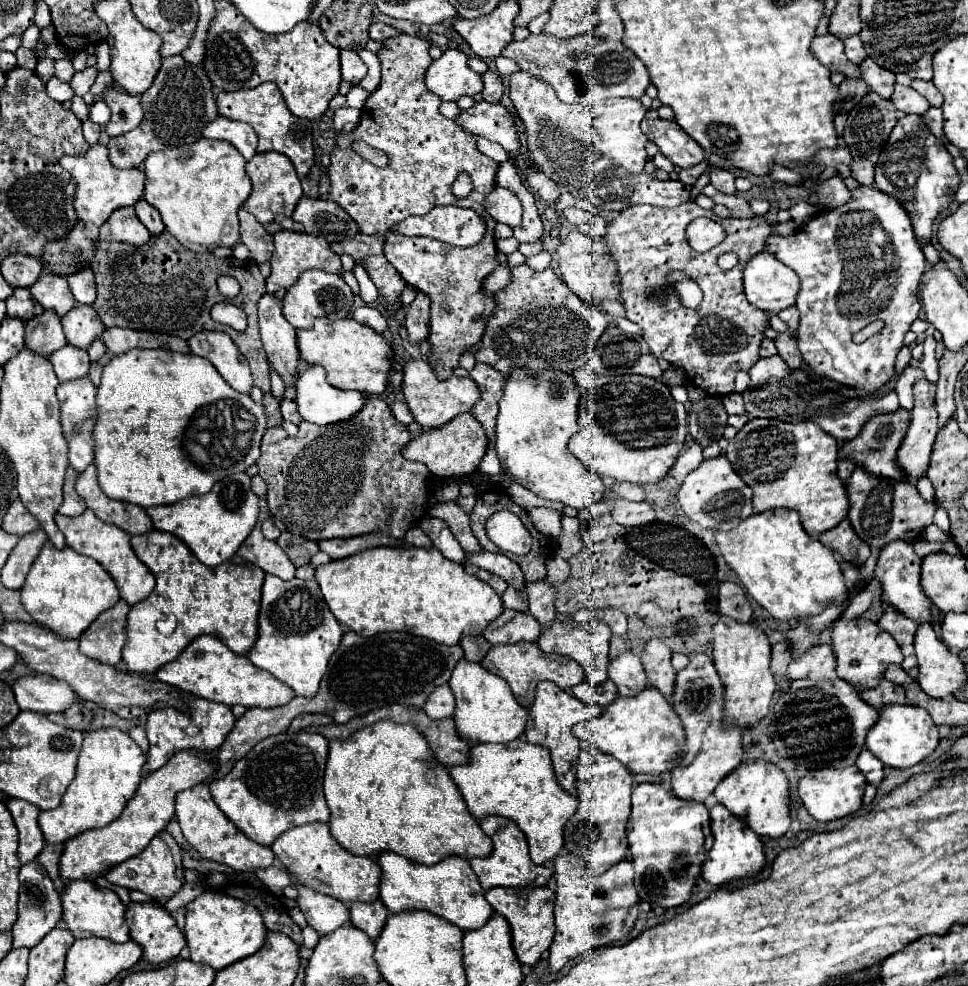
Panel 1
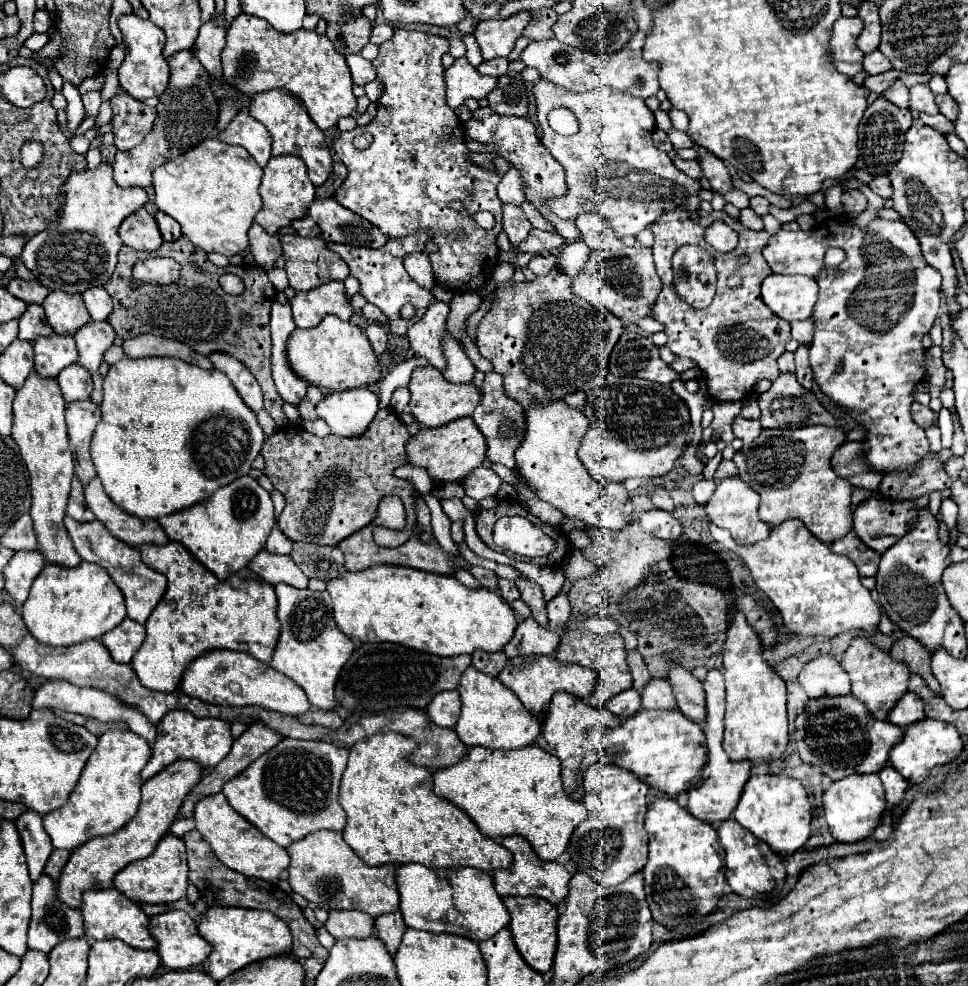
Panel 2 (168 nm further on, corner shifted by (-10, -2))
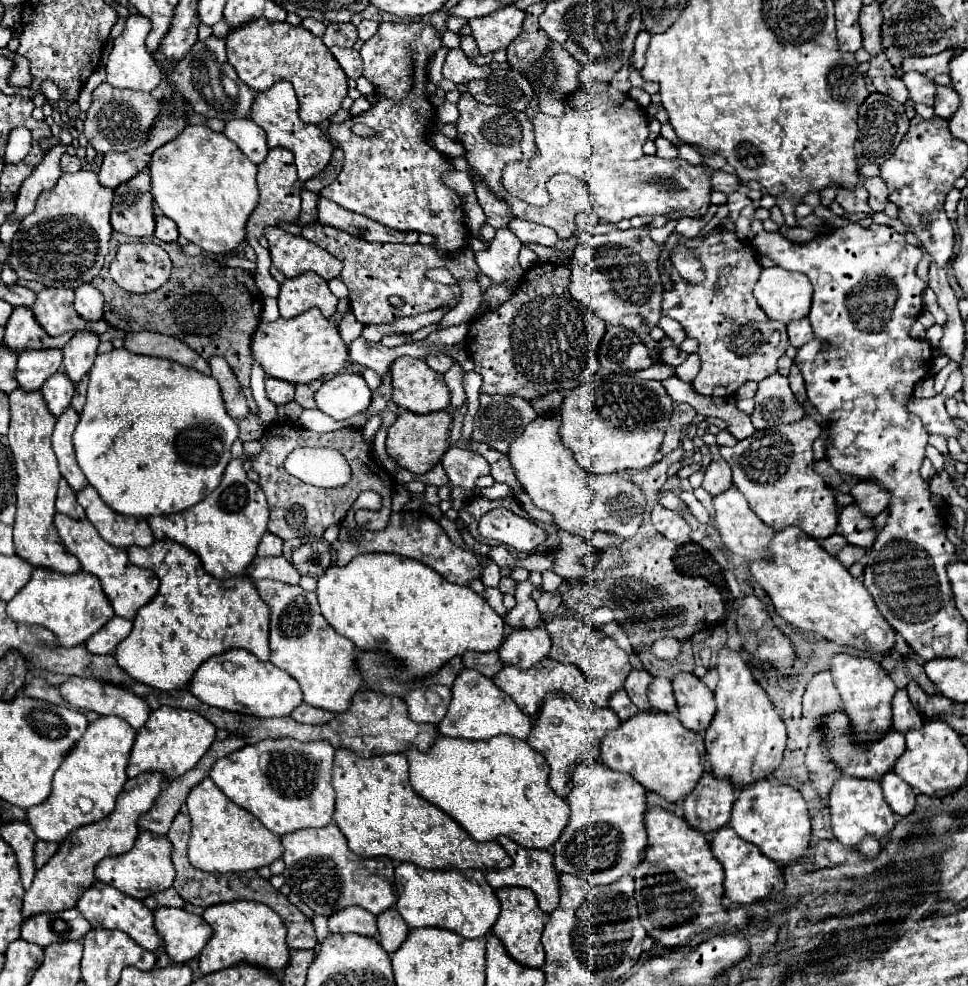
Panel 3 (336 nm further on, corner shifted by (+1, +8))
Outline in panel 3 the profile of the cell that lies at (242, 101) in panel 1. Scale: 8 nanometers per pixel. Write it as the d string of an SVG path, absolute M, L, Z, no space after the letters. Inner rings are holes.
M277 81L273 87L255 93L255 101L251 105L251 119L265 129L267 133L267 145L269 147L285 147L297 155L297 171L299 179L307 181L309 177L317 175L325 169L325 165L331 159L333 145L325 137L325 133L311 123L303 123L299 117L299 103L293 91L293 85L289 81Z

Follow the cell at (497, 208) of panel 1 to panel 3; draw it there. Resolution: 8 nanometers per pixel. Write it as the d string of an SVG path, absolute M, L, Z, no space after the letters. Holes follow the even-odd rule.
M497 229L495 239L489 243L485 251L479 251L475 257L481 273L493 279L493 283L519 281L523 277L523 269L519 267L517 255L521 249L521 241L509 229Z

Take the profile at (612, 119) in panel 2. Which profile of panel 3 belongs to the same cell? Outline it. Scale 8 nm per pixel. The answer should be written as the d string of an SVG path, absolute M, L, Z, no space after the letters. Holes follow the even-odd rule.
M601 81L595 83L595 85L581 85L581 87L577 87L573 93L569 93L569 95L565 97L565 113L563 113L563 117L549 117L549 115L545 115L545 113L539 111L539 113L533 117L533 133L535 133L535 143L537 143L539 155L533 157L533 161L519 161L519 163L507 165L507 169L505 169L505 173L503 173L503 185L505 185L505 189L507 189L511 195L523 199L523 201L529 203L529 205L543 207L543 205L549 205L549 201L551 201L551 199L549 199L549 193L547 193L547 181L549 181L553 175L557 175L557 173L569 173L569 175L581 179L581 181L595 193L595 213L599 215L599 219L609 221L609 223L619 223L621 219L631 219L631 217L635 217L635 215L639 215L639 217L669 215L669 219L691 217L693 213L699 213L703 207L705 207L705 213L707 213L707 207L709 207L709 203L711 203L711 199L709 199L709 193L711 193L709 173L713 173L713 169L707 167L707 165L693 167L693 165L689 165L687 161L683 161L683 159L679 159L679 157L677 157L677 159L661 159L661 157L657 157L657 155L645 155L641 147L643 147L643 143L645 143L647 135L649 135L649 127L647 127L649 117L647 117L647 111L639 105L637 115L629 115L629 111L631 111L631 109L637 109L637 105L635 105L627 95L623 95L623 93L617 93L617 95L615 95L615 93L617 93L617 91L615 91L609 83L601 83Z

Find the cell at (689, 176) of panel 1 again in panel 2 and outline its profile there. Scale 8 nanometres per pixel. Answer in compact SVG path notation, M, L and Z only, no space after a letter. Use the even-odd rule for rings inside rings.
M676 157L674 159L674 165L682 171L682 173L686 173L688 177L694 177L694 179L698 179L700 177L700 163L696 161L696 159L682 159L682 157Z

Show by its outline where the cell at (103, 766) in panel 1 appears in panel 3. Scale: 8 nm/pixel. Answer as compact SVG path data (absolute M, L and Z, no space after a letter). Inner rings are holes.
M99 717L97 721L89 723L81 741L73 747L73 751L65 757L61 767L55 771L53 791L51 791L49 799L27 811L27 819L29 819L29 825L33 827L35 835L43 841L61 843L73 829L109 817L111 811L115 809L115 801L117 801L119 793L123 791L123 785L129 779L127 777L127 761L129 761L133 743L135 743L135 729L119 717Z

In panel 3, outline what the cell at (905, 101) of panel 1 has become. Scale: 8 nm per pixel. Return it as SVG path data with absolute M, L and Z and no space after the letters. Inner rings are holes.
M909 71L903 77L903 83L909 89L909 99L913 99L913 103L923 103L923 105L933 105L935 99L935 83L927 77L923 77L917 71Z

